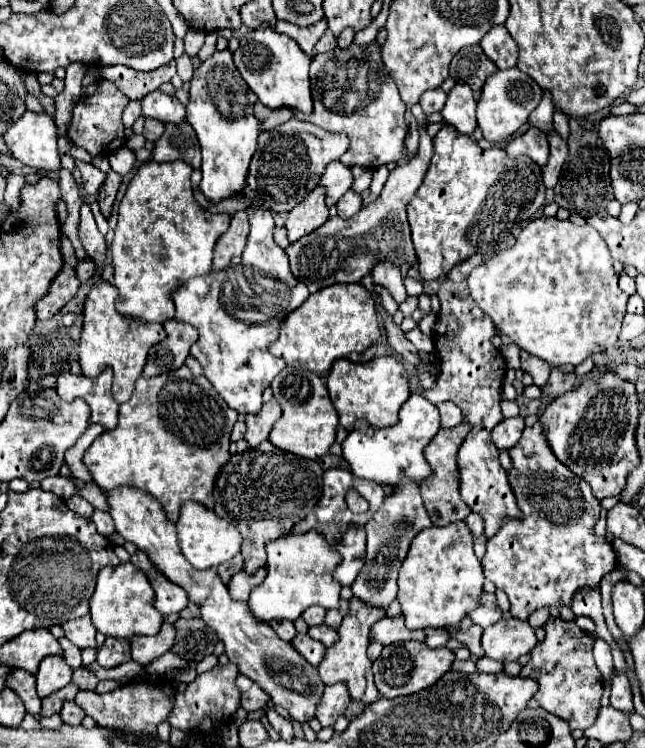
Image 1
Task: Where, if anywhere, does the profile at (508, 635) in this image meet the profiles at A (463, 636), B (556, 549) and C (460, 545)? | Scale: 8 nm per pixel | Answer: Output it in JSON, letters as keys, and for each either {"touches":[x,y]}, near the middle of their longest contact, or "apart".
{"A":{"touches":[480,643]},"B":{"touches":[520,618]},"C":"apart"}

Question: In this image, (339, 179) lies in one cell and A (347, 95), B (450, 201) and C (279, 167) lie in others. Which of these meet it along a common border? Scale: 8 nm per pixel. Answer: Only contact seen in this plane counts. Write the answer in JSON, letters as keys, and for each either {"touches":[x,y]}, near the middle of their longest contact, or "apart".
{"A":{"touches":[344,164]},"B":"apart","C":{"touches":[325,169]}}

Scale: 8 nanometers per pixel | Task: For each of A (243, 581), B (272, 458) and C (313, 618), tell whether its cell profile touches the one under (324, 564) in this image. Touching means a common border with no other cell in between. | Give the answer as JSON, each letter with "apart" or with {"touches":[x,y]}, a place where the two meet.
{"A":{"touches":[258,584]},"B":{"touches":[268,543]},"C":{"touches":[314,604]}}

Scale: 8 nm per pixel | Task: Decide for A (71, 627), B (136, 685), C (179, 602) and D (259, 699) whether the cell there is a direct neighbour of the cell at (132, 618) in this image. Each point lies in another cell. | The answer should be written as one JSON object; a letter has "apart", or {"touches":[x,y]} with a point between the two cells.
{"A":{"touches":[92,622]},"B":"apart","C":{"touches":[150,586]},"D":"apart"}

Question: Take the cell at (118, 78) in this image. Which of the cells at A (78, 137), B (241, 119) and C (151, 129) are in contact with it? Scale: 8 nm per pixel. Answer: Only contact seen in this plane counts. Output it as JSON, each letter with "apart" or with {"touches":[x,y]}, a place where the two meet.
{"A":{"touches":[117,88]},"B":{"touches":[147,93]},"C":"apart"}

